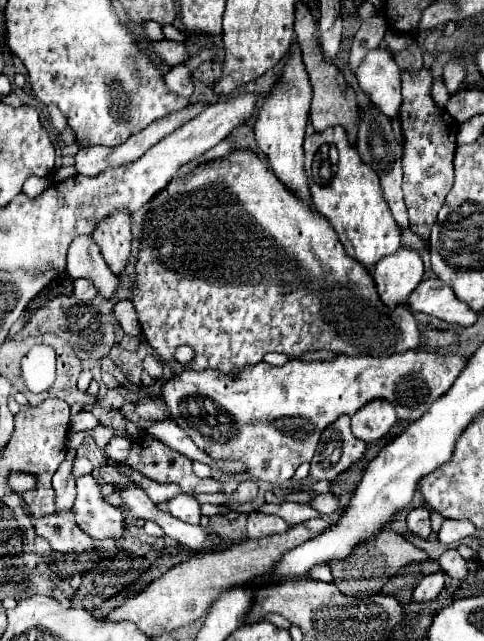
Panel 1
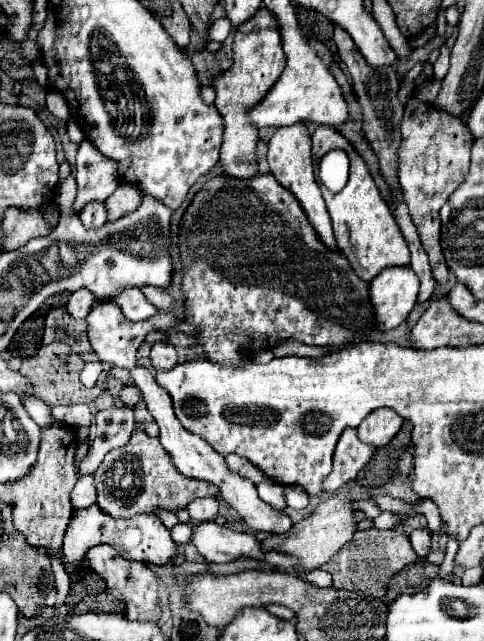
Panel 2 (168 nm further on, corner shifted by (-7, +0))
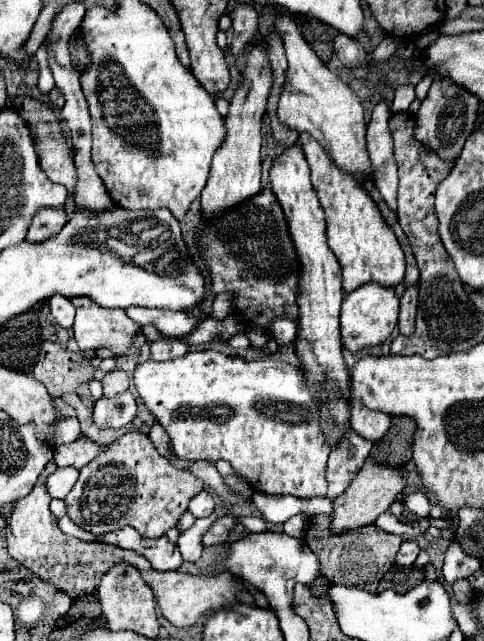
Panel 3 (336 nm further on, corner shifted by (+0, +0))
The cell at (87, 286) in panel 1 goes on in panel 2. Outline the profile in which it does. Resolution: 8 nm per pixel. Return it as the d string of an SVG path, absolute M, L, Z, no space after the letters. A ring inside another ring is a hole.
M82 288L82 290L76 290L76 292L68 298L68 302L66 302L66 310L68 310L68 314L70 314L72 318L82 320L82 318L88 316L90 306L92 306L94 302L96 302L94 296L92 296L86 288Z

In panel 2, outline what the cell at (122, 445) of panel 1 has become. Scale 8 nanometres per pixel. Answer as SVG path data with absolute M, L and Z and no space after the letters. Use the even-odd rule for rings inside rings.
M110 406L106 410L100 410L95 417L96 432L92 440L92 448L86 452L82 462L78 464L78 474L94 474L96 464L102 462L102 458L114 450L128 444L130 434L134 430L135 410L134 406Z

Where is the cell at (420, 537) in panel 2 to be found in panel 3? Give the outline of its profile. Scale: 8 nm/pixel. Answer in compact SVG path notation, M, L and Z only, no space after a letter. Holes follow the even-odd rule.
M405 540L397 552L395 564L397 566L413 566L417 554L419 554L419 544L415 540Z

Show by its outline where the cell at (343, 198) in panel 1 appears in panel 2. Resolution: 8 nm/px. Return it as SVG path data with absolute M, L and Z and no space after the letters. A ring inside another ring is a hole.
M318 126L316 132L312 134L312 156L314 164L318 166L320 156L326 156L330 150L344 150L350 158L350 180L340 192L330 192L322 182L320 190L326 200L332 224L334 224L334 236L338 242L338 248L342 254L346 254L350 266L354 272L364 280L370 282L374 276L378 276L384 268L390 266L408 266L410 264L410 250L408 244L400 232L400 226L390 210L390 206L382 200L364 160L360 154L352 148L352 144L334 128L328 126Z

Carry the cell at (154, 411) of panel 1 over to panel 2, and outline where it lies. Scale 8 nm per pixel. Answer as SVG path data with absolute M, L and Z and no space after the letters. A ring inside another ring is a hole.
M126 384L126 386L120 390L120 400L122 400L124 404L130 404L130 406L134 406L134 404L139 401L141 395L141 392L134 384Z

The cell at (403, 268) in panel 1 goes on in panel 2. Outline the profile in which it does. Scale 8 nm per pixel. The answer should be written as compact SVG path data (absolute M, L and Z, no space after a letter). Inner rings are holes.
M398 266L382 270L368 288L374 308L374 326L388 332L402 324L412 312L420 284L408 266Z

